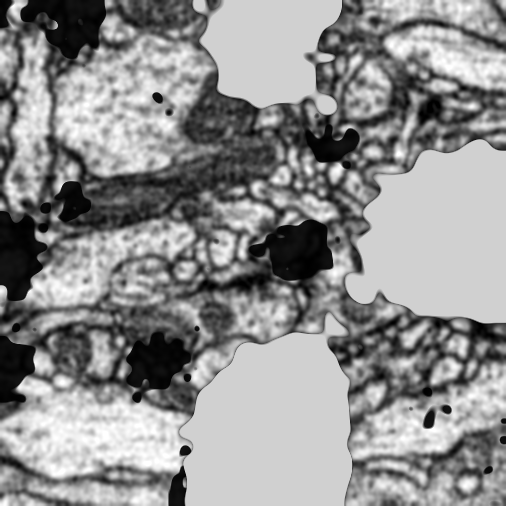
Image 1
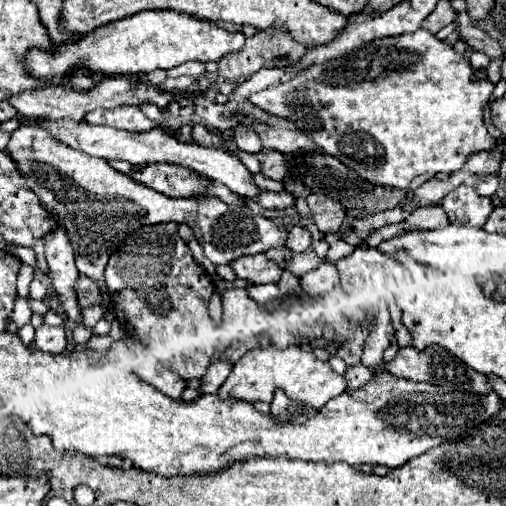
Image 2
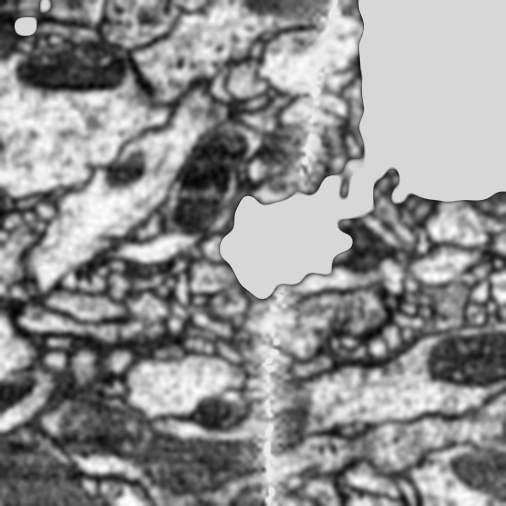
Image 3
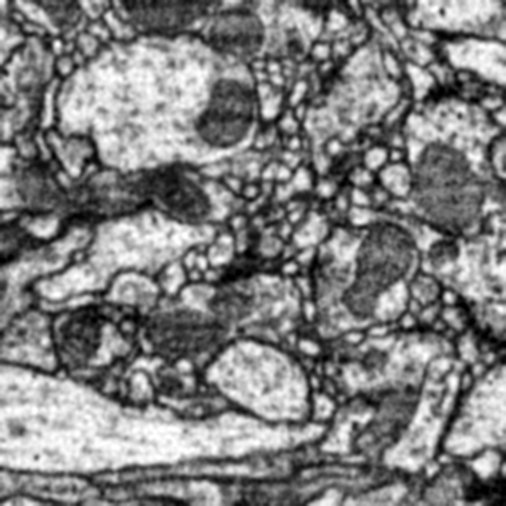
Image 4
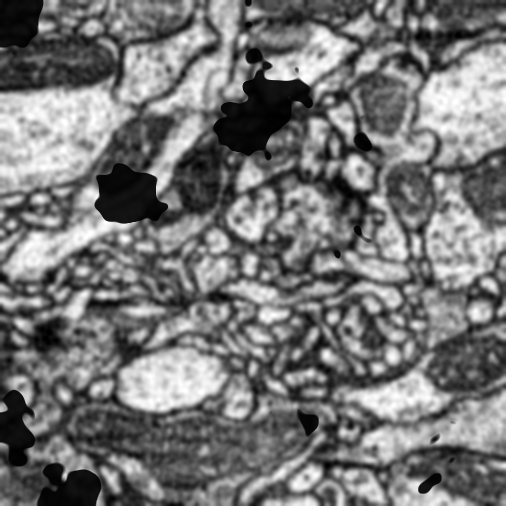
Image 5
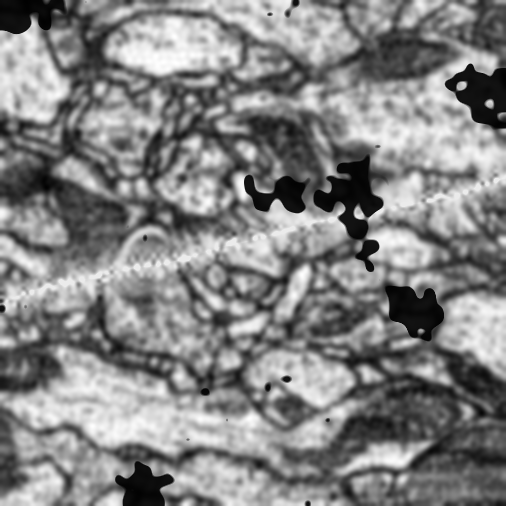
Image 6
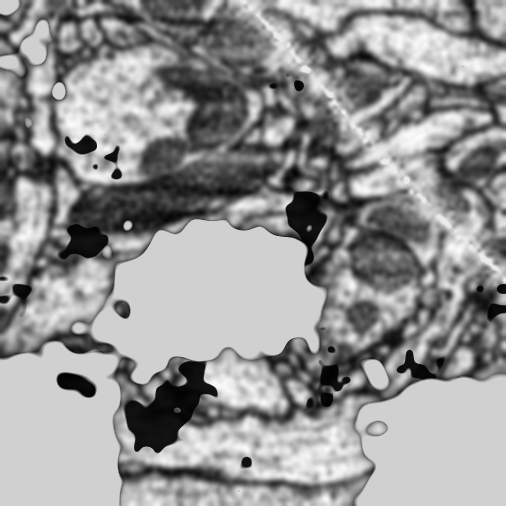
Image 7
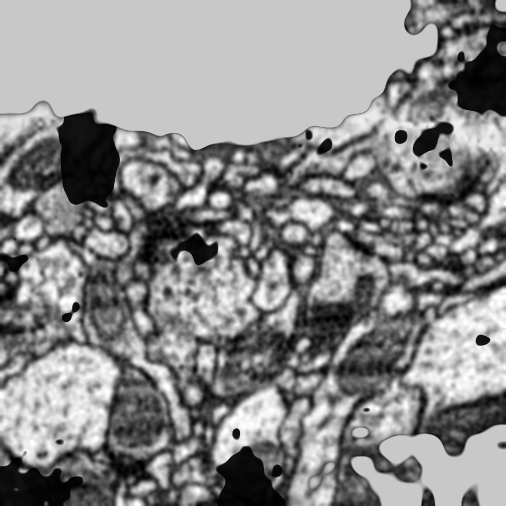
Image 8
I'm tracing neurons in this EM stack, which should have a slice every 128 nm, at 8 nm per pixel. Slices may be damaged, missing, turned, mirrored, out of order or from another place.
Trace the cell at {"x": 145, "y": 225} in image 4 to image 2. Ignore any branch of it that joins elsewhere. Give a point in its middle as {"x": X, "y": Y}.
{"x": 448, "y": 310}

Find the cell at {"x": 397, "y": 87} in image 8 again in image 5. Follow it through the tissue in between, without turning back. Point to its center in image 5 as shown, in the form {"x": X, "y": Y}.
{"x": 102, "y": 390}

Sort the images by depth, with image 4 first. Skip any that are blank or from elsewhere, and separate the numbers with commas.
4, 1, 7, 2, 6, 3, 5, 8

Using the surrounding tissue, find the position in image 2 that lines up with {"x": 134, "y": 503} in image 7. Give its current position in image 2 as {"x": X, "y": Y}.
{"x": 367, "y": 501}

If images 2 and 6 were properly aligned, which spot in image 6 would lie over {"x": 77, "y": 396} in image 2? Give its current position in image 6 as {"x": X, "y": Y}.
{"x": 81, "y": 399}

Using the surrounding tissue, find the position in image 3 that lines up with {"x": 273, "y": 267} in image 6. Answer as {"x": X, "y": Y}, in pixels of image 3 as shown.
{"x": 224, "y": 274}

